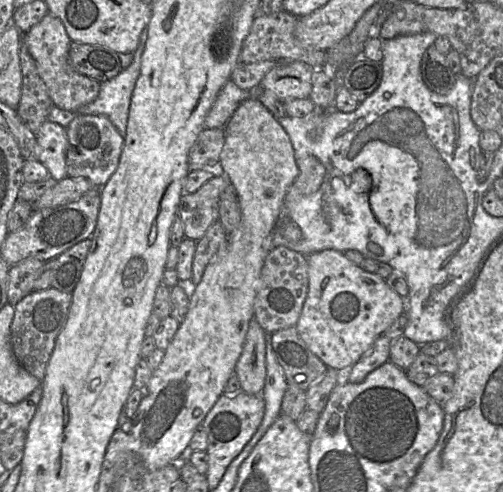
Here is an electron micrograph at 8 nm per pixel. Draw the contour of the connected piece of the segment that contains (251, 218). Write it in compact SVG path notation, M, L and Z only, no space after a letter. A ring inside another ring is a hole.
M255 93L253 97L243 101L236 109L232 117L229 119L224 127L225 129L225 141L220 155L219 169L228 178L232 184L238 199L238 203L241 210L241 222L240 225L227 235L226 245L221 248L215 257L207 265L200 282L194 287L194 290L190 296L188 310L183 322L179 325L179 328L173 338L171 339L168 347L165 350L164 357L159 364L158 368L153 371L153 375L148 383L148 386L144 390L144 397L141 400L137 413L134 418L131 418L133 427L130 435L138 443L137 455L149 472L157 471L171 463L178 462L181 466L181 457L189 449L189 443L197 429L201 428L201 425L208 415L212 407L217 402L218 398L224 393L224 388L229 378L235 374L235 367L238 359L242 353L243 345L245 342L246 334L249 328L250 321L254 318L254 301L258 291L258 281L261 276L261 270L264 265L265 259L271 247L272 234L276 228L278 220L284 213L284 200L290 187L295 182L299 175L299 168L296 162L294 149L291 140L279 124L277 119L270 113L270 111L257 99Z

